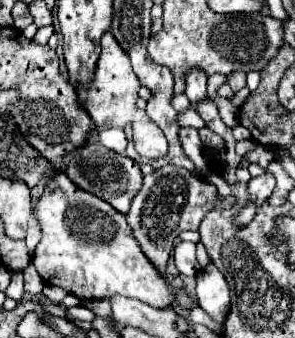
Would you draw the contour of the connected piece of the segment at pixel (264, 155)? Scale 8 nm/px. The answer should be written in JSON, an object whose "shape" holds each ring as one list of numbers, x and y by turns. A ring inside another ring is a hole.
{"shape":[[257,145,255,149,251,149,251,151,245,155,245,159,249,159,251,163,259,163,259,165,265,169,265,167,269,165,269,161,275,159,275,155,273,155,273,151,269,151,269,149]]}

